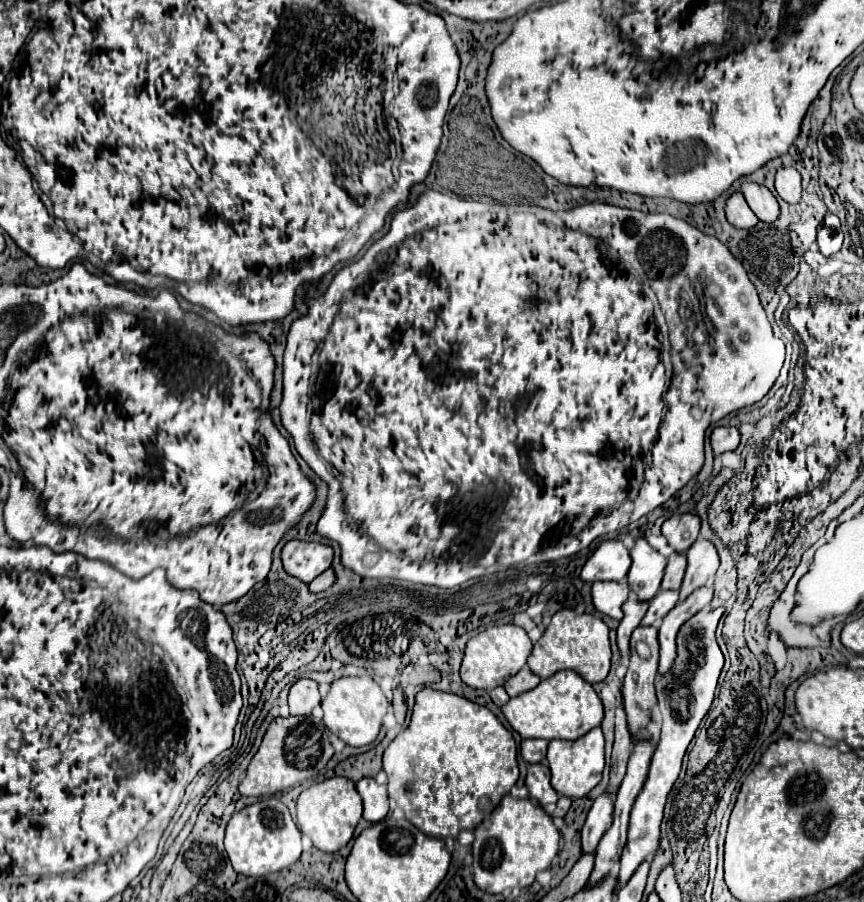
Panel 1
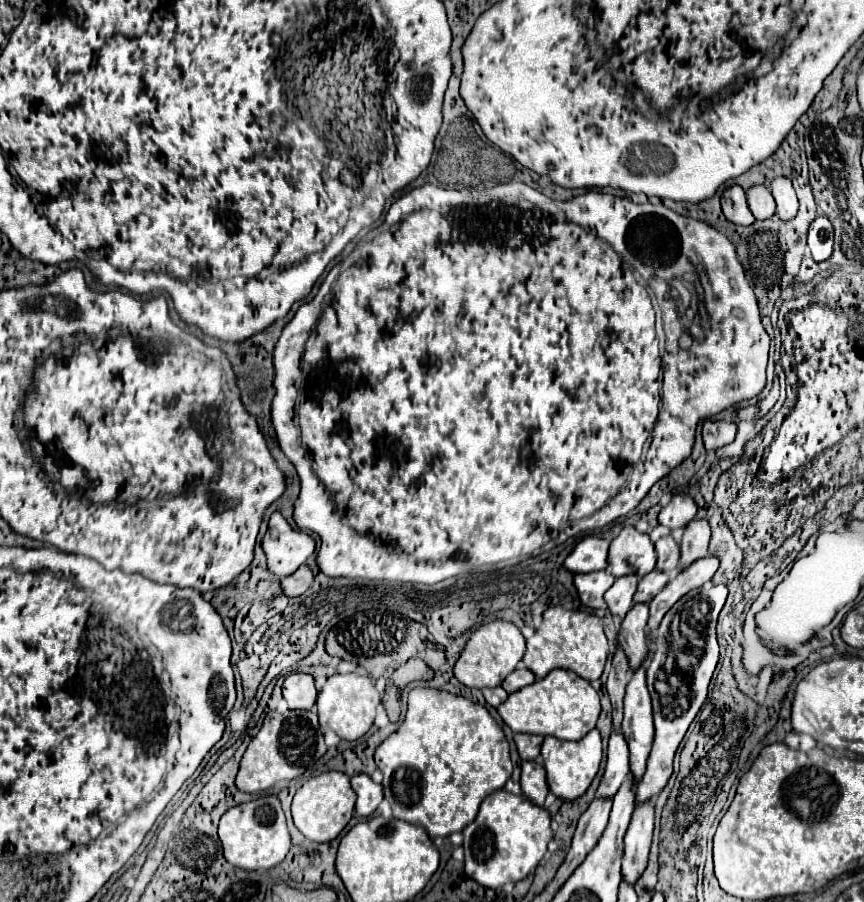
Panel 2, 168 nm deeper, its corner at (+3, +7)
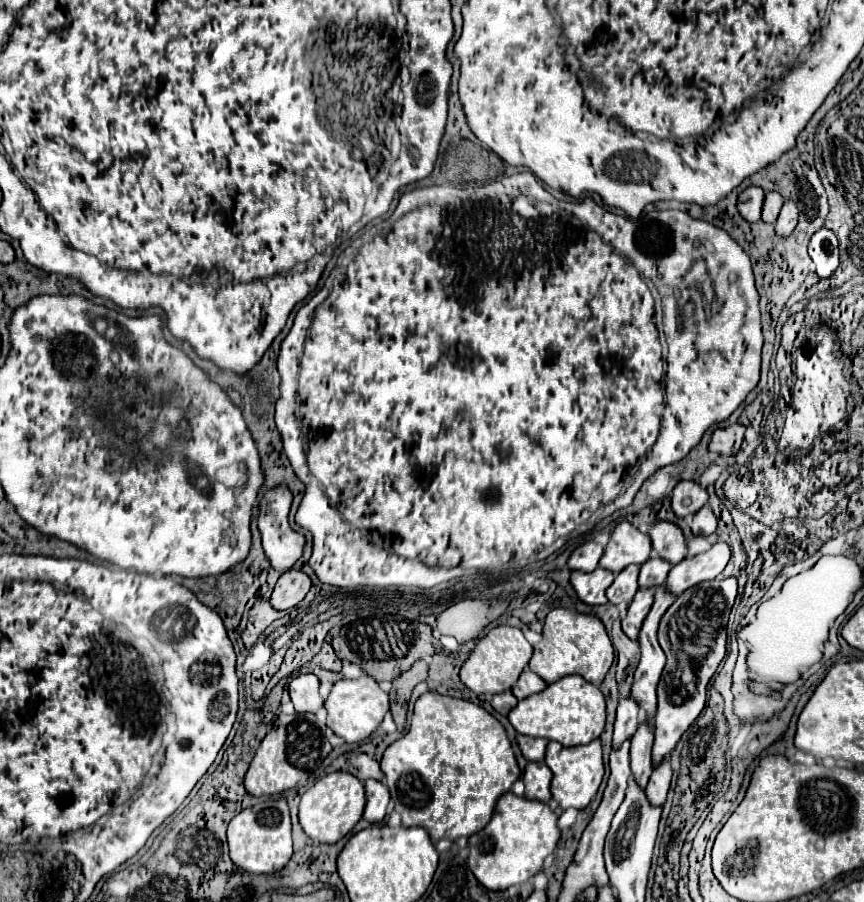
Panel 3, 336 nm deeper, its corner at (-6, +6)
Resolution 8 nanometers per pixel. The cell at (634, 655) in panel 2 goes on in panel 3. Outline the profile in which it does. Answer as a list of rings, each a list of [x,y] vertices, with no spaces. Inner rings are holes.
[[[639,589],[633,603],[629,605],[627,609],[627,615],[625,619],[621,621],[623,625],[623,631],[629,639],[637,641],[639,639],[639,625],[643,625],[647,613],[651,611],[651,603],[653,603],[653,597],[655,597],[655,591],[653,589]]]

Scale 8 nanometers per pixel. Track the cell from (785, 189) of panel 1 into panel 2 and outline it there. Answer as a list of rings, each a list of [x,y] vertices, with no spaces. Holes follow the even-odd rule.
[[[784,178],[774,180],[770,192],[776,200],[776,216],[780,220],[792,220],[798,212],[798,198],[790,180],[784,180]]]

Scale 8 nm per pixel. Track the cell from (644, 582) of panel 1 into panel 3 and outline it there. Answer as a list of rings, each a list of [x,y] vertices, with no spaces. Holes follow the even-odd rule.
[[[621,521],[611,533],[611,541],[607,543],[599,565],[617,575],[627,565],[633,563],[643,565],[643,561],[649,561],[649,557],[651,557],[649,535],[643,535],[629,521]]]

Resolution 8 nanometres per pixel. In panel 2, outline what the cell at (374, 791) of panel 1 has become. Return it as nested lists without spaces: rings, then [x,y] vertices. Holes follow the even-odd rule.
[[[358,774],[352,778],[352,788],[358,796],[356,800],[356,814],[368,818],[374,814],[374,810],[378,808],[378,804],[382,802],[382,786],[372,782],[372,778],[368,774]]]

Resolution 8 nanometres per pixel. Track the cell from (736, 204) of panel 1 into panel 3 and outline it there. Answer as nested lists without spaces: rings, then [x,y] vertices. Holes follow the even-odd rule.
[[[747,187],[737,201],[737,209],[741,217],[749,223],[755,223],[761,219],[761,207],[763,207],[763,189],[761,187]]]

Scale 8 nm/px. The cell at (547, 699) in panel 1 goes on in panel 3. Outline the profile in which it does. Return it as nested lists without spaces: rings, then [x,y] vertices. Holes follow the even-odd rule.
[[[567,675],[533,697],[525,697],[507,715],[517,733],[529,737],[543,737],[565,747],[587,745],[605,729],[605,699],[599,687],[585,681],[581,675]]]

